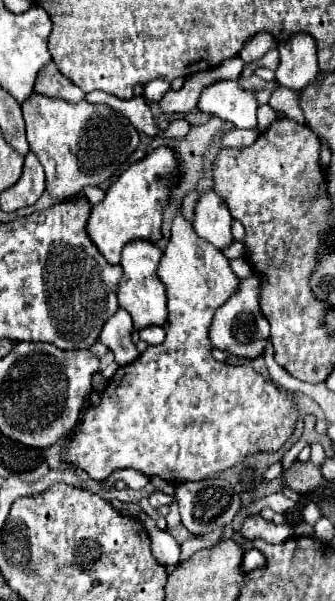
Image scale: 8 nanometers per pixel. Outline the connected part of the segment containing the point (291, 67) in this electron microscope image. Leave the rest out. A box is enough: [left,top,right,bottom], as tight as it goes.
[276,33,318,91]

